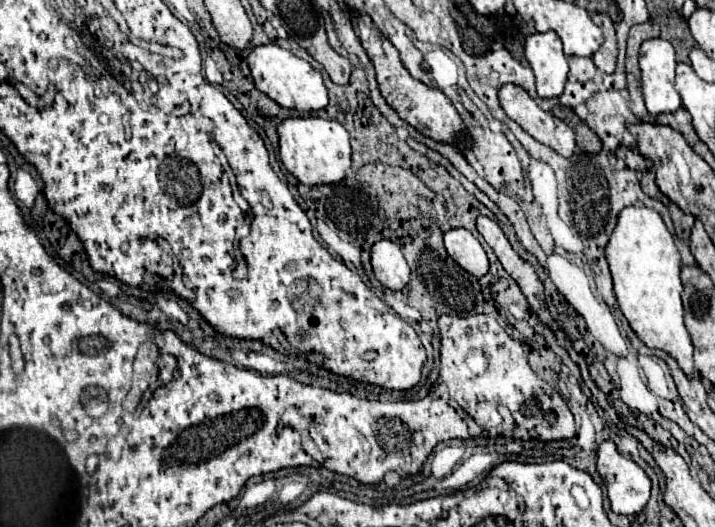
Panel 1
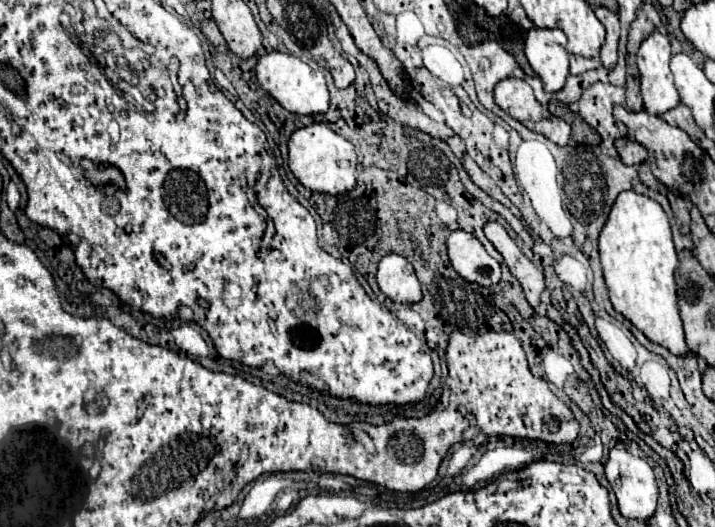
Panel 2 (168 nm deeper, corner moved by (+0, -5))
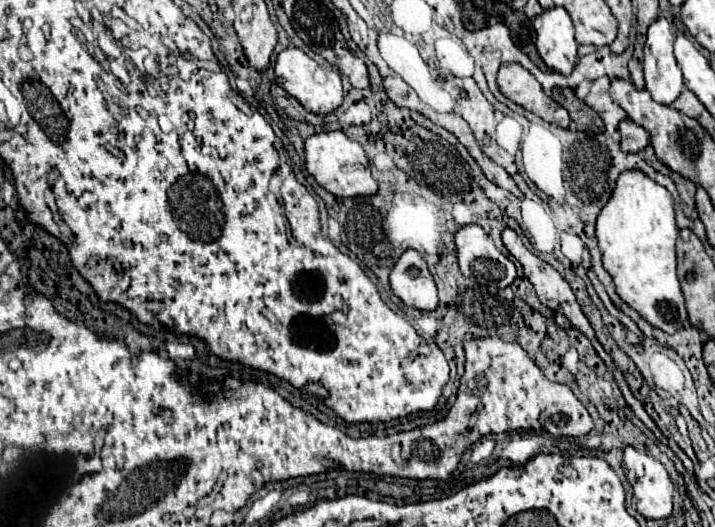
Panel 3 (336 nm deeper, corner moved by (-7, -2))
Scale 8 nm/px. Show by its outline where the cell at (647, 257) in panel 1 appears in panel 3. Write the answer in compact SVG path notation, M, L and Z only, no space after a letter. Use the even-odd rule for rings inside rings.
M625 169L617 177L607 205L597 215L595 231L603 267L613 277L617 295L653 327L659 327L665 333L683 329L687 323L687 311L675 271L675 241L679 229L675 225L671 193L649 179L643 171Z

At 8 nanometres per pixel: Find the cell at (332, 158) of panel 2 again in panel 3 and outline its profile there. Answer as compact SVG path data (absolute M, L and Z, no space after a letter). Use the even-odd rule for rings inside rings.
M329 131L309 137L305 141L305 163L309 175L313 175L321 187L337 197L369 197L379 189L377 181L371 175L369 159L363 147L357 141L349 139L343 131Z

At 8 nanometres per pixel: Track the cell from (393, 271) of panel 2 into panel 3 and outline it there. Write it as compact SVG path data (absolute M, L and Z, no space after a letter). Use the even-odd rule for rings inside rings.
M407 249L391 271L391 289L407 305L419 311L433 311L439 305L435 281L423 257Z

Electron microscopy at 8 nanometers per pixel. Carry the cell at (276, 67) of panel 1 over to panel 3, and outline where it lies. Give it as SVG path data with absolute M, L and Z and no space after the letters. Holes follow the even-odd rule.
M289 45L277 55L275 63L275 81L279 87L283 87L291 97L295 97L307 111L315 115L327 115L335 111L343 103L343 87L341 87L341 75L335 69L321 67L315 59L305 55L301 49Z

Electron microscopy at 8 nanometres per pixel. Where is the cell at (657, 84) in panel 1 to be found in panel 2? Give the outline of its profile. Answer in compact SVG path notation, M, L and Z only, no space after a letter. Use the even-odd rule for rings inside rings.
M658 30L652 32L640 46L638 50L638 70L640 70L640 92L642 92L642 98L644 98L644 110L648 114L664 114L672 108L676 108L676 104L680 104L680 96L678 96L678 90L674 88L674 82L672 82L672 72L668 68L670 64L670 42L666 36L662 36Z

